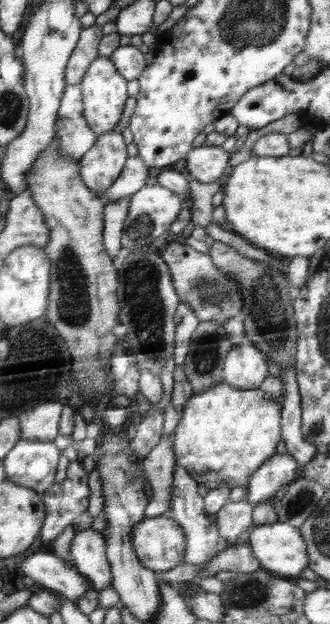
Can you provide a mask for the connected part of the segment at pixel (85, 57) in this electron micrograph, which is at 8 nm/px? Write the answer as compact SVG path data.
M92 25L82 29L81 40L69 61L66 78L71 85L79 84L86 74L88 67L98 59L98 45L103 37L101 27Z

